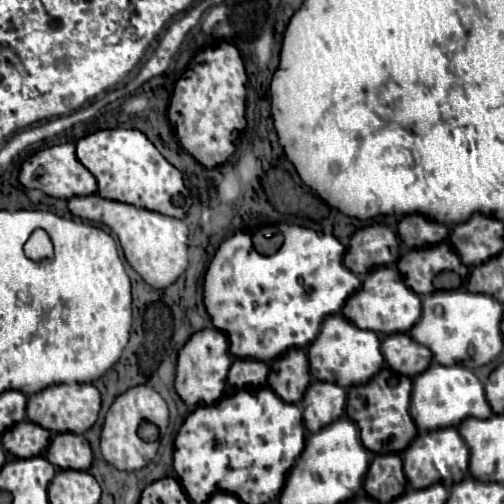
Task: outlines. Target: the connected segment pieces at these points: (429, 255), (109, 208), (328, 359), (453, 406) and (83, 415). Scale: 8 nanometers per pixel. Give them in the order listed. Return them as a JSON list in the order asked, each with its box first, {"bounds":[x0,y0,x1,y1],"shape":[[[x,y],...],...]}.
[{"bounds":[396,244,470,296],"shape":[[[436,244],[432,248],[410,250],[398,264],[396,264],[404,284],[408,284],[416,294],[426,296],[434,292],[432,280],[442,270],[454,270],[462,278],[468,278],[470,270],[460,262],[456,250],[450,244]]]},{"bounds":[68,194,188,288],"shape":[[[98,194],[70,198],[68,210],[82,220],[106,224],[118,236],[128,264],[152,288],[166,288],[174,284],[188,266],[188,228],[182,220],[172,220],[170,216],[160,216],[158,212],[148,212],[130,204],[104,200]]]},{"bounds":[308,314,384,388],"shape":[[[332,314],[328,316],[328,320],[324,320],[320,336],[308,346],[308,362],[312,376],[318,380],[340,384],[342,388],[366,384],[384,366],[384,356],[380,352],[380,336],[376,332],[356,328],[356,324],[352,324],[340,314]]]},{"bounds":[410,364,492,430],"shape":[[[432,364],[428,372],[422,372],[414,380],[412,390],[412,404],[410,404],[412,420],[416,420],[416,426],[424,430],[436,430],[436,428],[458,428],[460,420],[466,420],[468,416],[476,418],[488,418],[492,416],[492,408],[484,396],[484,386],[474,376],[472,370],[456,364],[456,366],[442,366]]]},{"bounds":[28,384,102,434],"shape":[[[54,384],[48,386],[32,396],[28,396],[28,420],[34,424],[40,424],[42,428],[48,428],[50,432],[72,432],[72,434],[84,434],[92,428],[92,424],[98,418],[98,412],[102,408],[100,392],[92,384]]]}]

